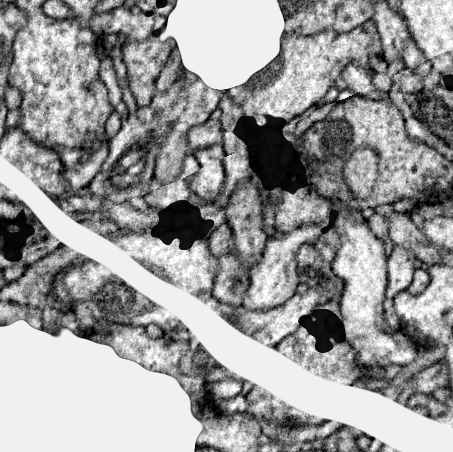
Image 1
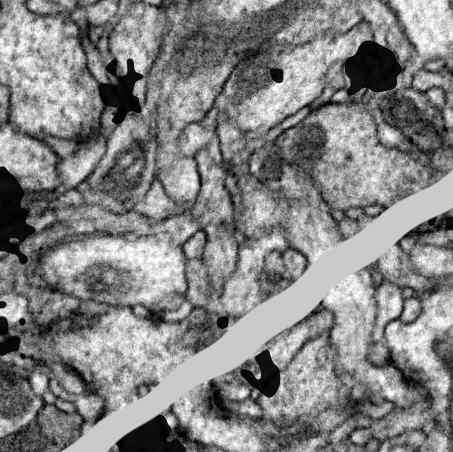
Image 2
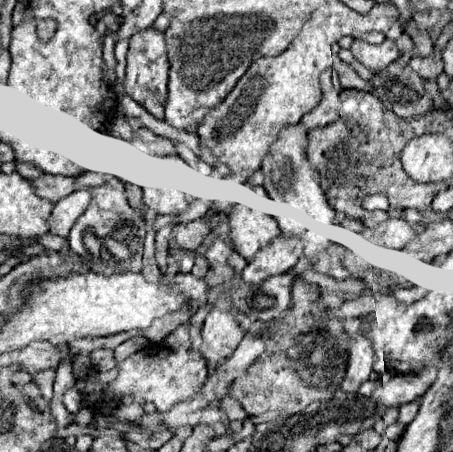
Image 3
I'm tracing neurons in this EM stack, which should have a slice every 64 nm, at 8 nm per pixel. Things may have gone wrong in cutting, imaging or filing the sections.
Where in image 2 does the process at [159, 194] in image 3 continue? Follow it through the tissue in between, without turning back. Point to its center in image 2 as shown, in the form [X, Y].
[182, 182]

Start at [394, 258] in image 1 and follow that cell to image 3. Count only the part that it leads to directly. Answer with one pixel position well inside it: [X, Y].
[362, 358]

